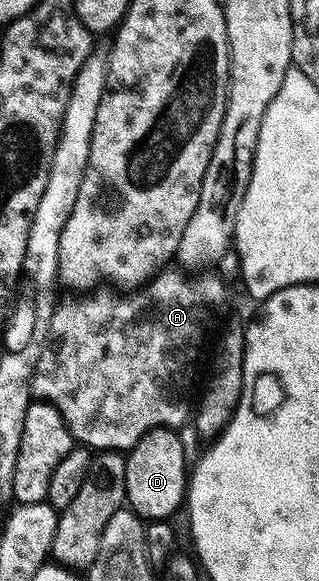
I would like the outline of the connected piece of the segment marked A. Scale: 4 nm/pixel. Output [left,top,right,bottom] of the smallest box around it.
[32,267,229,450]

